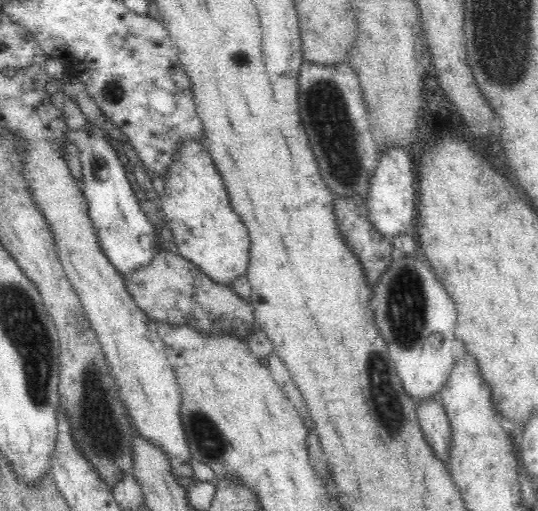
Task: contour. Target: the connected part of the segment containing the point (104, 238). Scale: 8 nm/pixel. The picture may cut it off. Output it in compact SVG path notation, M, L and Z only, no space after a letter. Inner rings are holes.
M87 121L81 129L73 131L67 128L65 137L79 149L87 214L95 225L103 253L121 276L146 266L158 249L154 242L156 229L139 206L139 200L131 188L127 171L121 161L124 156L117 144L107 135L105 129Z

